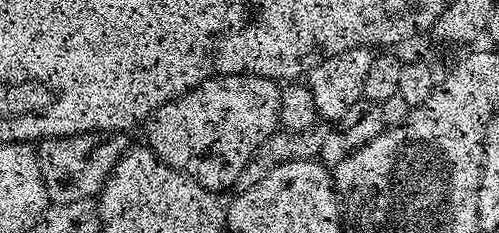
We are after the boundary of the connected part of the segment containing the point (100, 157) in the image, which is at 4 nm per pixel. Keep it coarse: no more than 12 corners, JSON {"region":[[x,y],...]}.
{"region":[[120,130],[42,138],[52,205],[96,199],[130,149]]}

